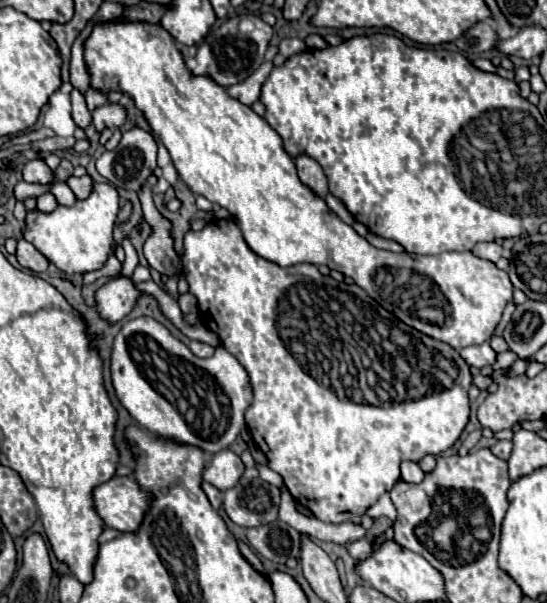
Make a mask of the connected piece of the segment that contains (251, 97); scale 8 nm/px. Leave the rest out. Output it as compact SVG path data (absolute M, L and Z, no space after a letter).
M265 61L261 65L261 69L257 69L257 73L253 73L253 77L247 77L245 81L241 81L241 85L231 85L227 89L227 93L245 105L253 105L259 99L261 85L267 79L267 75L271 73L271 69L273 69L273 63Z

